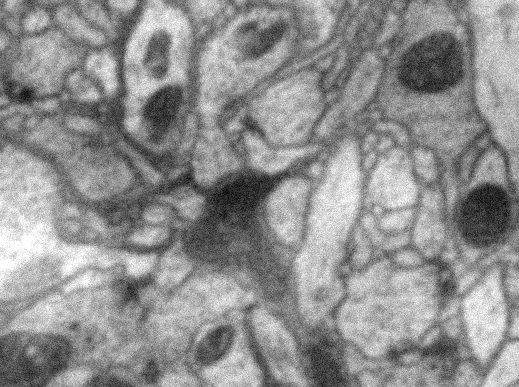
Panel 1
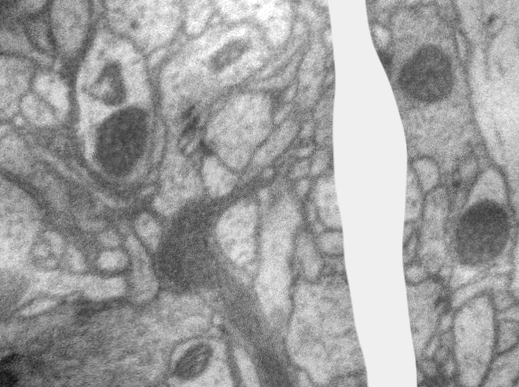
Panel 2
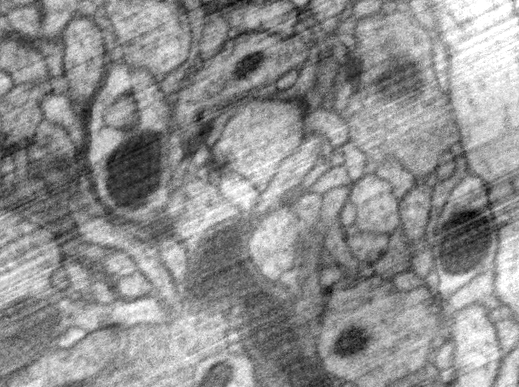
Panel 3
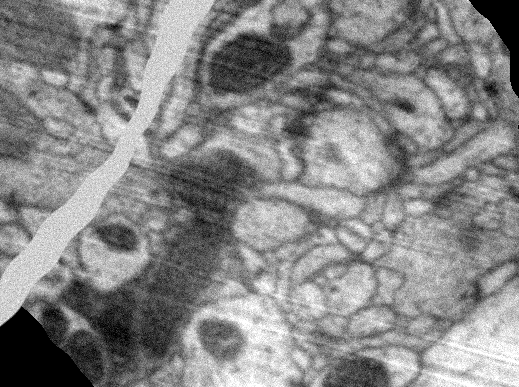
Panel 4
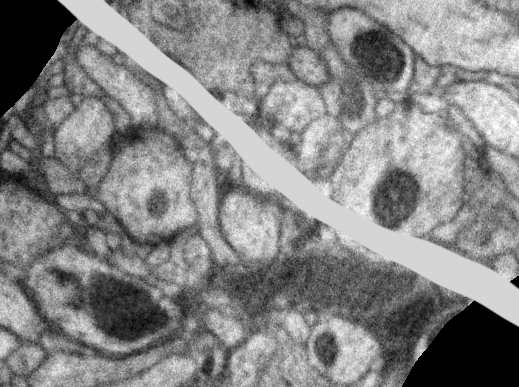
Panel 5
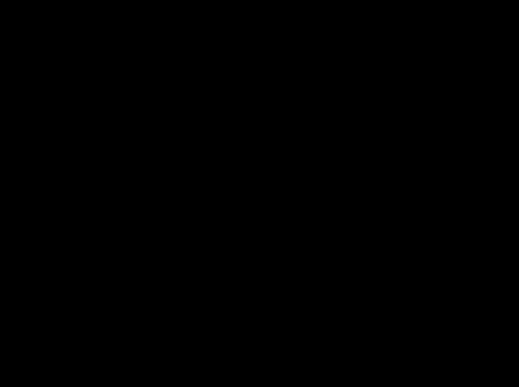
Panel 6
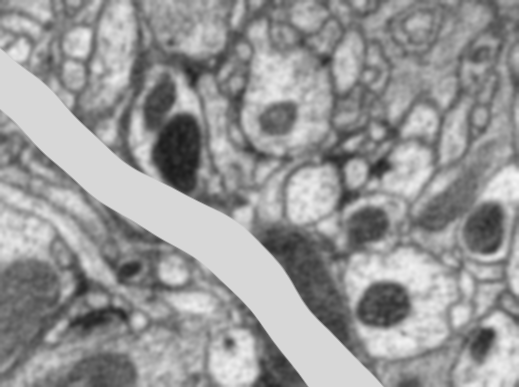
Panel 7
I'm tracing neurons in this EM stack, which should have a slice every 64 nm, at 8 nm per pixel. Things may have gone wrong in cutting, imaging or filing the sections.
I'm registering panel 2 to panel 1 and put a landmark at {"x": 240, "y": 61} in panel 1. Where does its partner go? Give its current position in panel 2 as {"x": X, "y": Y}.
{"x": 195, "y": 84}

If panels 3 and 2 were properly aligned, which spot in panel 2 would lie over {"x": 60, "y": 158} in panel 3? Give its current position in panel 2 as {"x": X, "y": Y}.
{"x": 44, "y": 127}

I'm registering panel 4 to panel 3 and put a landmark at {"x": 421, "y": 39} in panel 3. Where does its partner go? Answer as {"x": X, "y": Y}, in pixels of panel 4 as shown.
{"x": 512, "y": 240}

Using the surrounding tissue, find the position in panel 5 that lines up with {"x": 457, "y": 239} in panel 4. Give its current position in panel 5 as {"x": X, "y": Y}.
{"x": 200, "y": 31}

